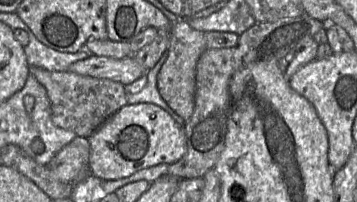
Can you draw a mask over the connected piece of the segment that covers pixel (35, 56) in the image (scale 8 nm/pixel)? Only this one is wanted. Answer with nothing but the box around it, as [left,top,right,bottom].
[24,29,90,72]

